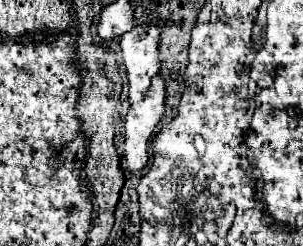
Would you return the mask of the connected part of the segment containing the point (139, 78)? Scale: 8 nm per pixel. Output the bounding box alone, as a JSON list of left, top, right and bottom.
[121,27,159,105]

